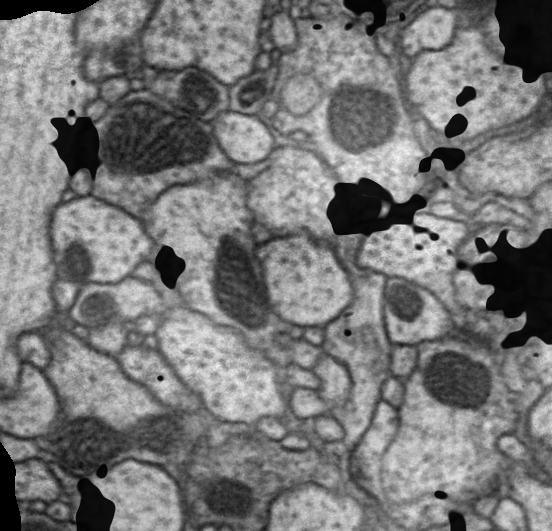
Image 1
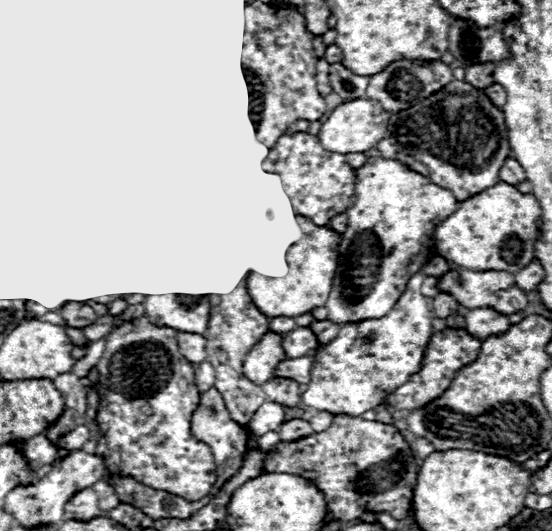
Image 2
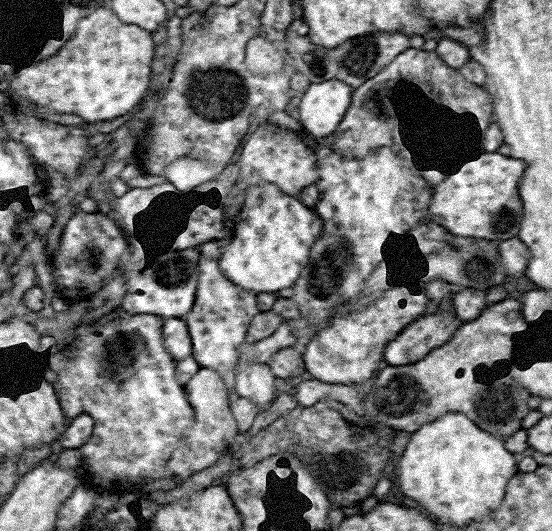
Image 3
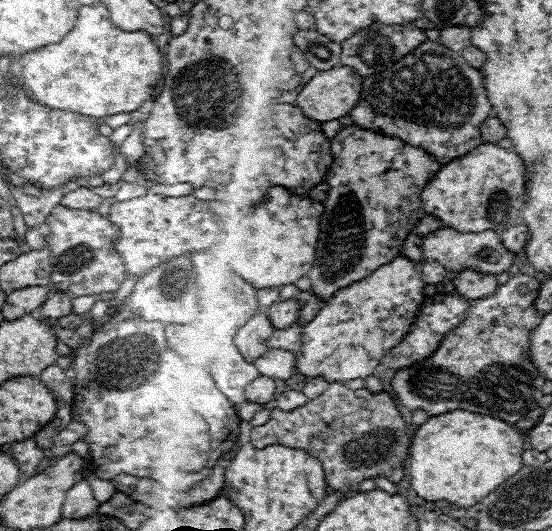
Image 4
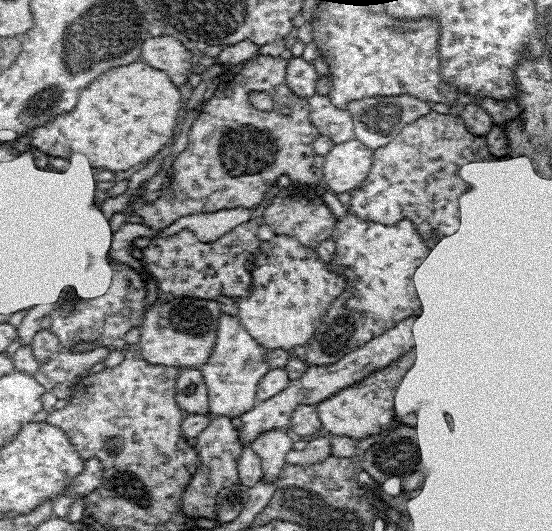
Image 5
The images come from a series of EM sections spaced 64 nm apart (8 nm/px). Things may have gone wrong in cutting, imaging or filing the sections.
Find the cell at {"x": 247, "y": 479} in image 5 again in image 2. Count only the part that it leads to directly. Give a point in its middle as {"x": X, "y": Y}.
{"x": 271, "y": 418}

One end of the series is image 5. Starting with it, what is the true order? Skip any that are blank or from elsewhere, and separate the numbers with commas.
5, 3, 1, 4, 2

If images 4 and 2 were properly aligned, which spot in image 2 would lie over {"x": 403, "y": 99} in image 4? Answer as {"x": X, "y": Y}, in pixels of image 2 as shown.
{"x": 424, "y": 136}

